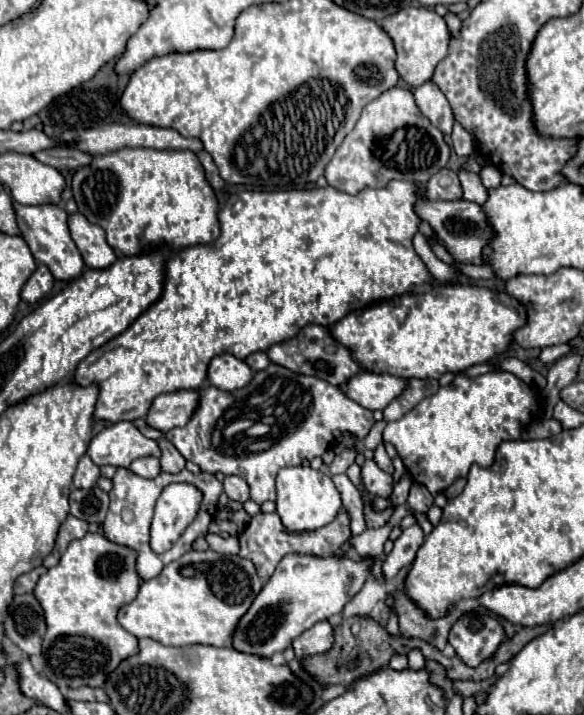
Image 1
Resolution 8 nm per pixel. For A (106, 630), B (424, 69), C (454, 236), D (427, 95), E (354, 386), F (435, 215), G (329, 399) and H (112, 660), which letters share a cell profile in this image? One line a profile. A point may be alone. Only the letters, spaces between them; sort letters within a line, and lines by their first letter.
A H
B
C F
D
E
G

